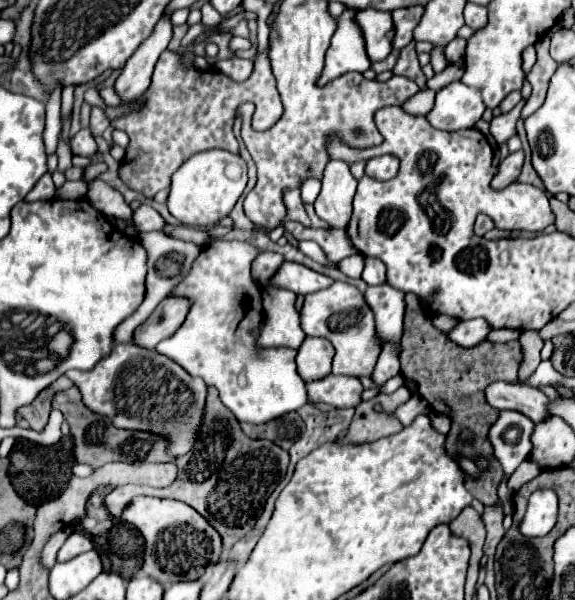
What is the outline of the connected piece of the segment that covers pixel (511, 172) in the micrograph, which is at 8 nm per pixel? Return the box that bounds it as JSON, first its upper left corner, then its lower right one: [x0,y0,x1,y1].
[492,152,524,188]

